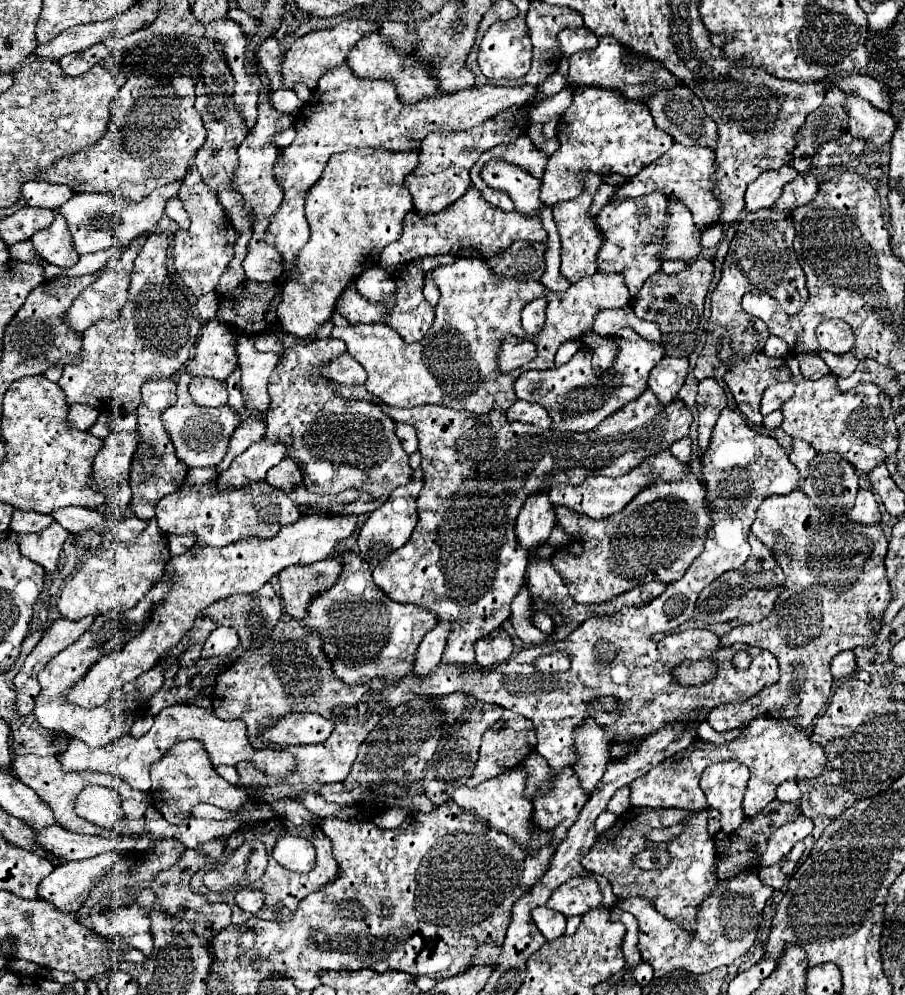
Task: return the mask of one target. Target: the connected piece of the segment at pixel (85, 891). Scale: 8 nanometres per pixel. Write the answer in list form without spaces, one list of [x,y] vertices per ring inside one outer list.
[[[104,852],[104,854],[98,854],[94,858],[86,858],[86,860],[72,860],[72,862],[66,862],[66,864],[60,864],[52,870],[52,874],[48,874],[42,882],[40,882],[40,892],[38,896],[52,902],[56,908],[60,908],[62,912],[74,912],[78,910],[88,898],[90,898],[90,892],[92,888],[96,888],[104,876],[110,872],[112,864],[122,856],[124,852]]]

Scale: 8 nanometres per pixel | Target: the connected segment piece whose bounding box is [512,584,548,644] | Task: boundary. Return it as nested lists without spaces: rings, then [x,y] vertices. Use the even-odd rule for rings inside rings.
[[[524,584],[520,596],[516,596],[516,600],[512,602],[512,628],[518,634],[518,638],[526,644],[542,644],[548,638],[544,632],[540,632],[532,624],[532,612],[530,612],[530,606],[528,606],[526,584]]]

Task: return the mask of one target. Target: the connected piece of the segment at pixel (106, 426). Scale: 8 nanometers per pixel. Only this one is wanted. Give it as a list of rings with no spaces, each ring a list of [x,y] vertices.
[[[100,414],[98,416],[98,420],[92,424],[92,428],[90,428],[90,432],[94,434],[94,436],[100,436],[100,438],[106,438],[110,432],[112,432],[112,428],[110,428],[110,418],[106,416],[106,414]]]

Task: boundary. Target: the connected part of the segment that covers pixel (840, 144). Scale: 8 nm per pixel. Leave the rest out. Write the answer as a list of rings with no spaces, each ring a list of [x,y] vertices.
[[[846,132],[840,138],[834,138],[834,140],[822,144],[818,154],[812,158],[812,166],[820,168],[820,166],[846,164],[848,160],[854,160],[864,150],[864,146],[866,146],[864,140],[856,140],[850,132]]]

